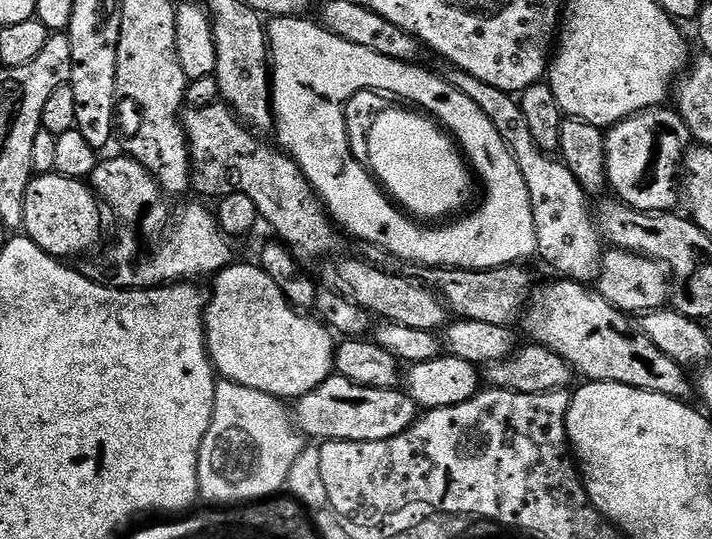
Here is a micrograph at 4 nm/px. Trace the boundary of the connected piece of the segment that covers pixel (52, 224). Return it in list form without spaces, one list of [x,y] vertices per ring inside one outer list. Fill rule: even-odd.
[[[54,170],[43,174],[33,175],[32,181],[26,186],[24,199],[23,231],[42,249],[47,256],[68,258],[64,256],[80,256],[88,252],[100,240],[100,212],[102,205],[96,198],[95,192],[85,181],[59,176]]]

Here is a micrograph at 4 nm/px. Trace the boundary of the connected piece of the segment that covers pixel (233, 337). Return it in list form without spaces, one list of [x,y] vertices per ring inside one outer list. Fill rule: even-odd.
[[[233,262],[217,272],[211,284],[212,292],[210,288],[210,295],[204,306],[204,337],[212,366],[223,379],[238,386],[250,386],[250,390],[262,390],[271,396],[279,396],[285,402],[292,402],[333,375],[337,346],[333,333],[319,319],[311,320],[308,317],[311,315],[293,308],[282,290],[278,290],[274,278],[262,271],[259,263]]]

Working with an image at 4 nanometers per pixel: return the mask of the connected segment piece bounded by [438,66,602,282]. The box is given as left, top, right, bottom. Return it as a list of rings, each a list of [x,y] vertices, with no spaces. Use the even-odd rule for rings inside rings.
[[[444,66],[438,74],[454,86],[454,90],[462,90],[462,94],[466,94],[466,98],[470,98],[470,102],[474,102],[490,122],[494,122],[494,130],[498,130],[502,142],[508,147],[526,182],[526,190],[530,190],[539,259],[544,259],[561,277],[577,282],[595,281],[602,259],[602,237],[594,223],[593,213],[588,213],[589,197],[564,163],[546,154],[534,142],[519,99],[513,93],[498,90],[498,86],[486,86],[486,82],[474,78],[474,74],[466,74],[466,70],[461,68]]]

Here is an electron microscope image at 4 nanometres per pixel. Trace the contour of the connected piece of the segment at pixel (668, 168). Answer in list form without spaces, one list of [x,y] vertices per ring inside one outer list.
[[[668,106],[647,108],[607,129],[604,136],[605,174],[607,187],[616,191],[615,199],[621,204],[639,212],[670,212],[678,204],[678,173],[681,171],[684,155],[693,143],[690,130],[680,113]]]

